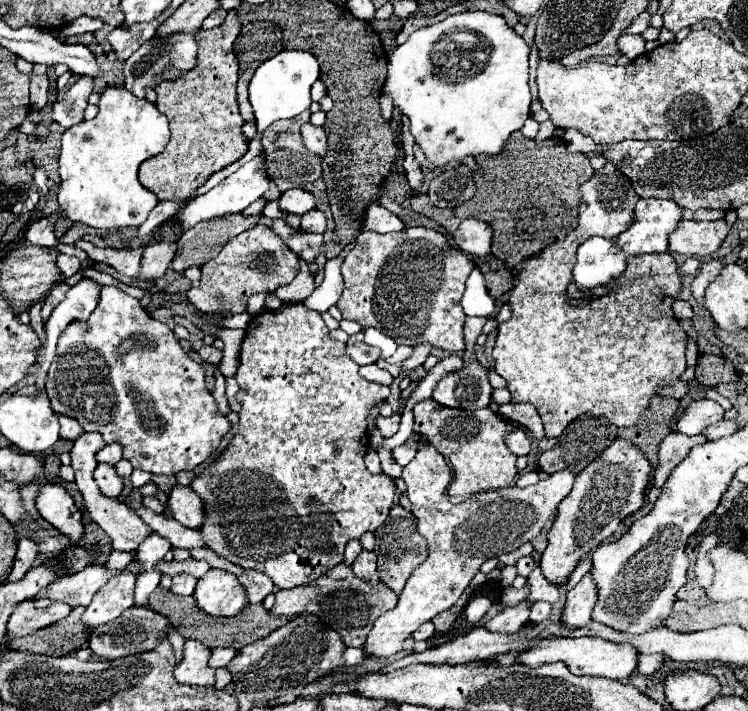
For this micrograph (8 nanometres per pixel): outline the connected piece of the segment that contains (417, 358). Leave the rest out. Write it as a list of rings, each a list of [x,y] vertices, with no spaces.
[[[428,342],[416,344],[413,347],[412,355],[404,361],[402,372],[412,370],[422,365],[426,357],[430,355],[432,346]]]

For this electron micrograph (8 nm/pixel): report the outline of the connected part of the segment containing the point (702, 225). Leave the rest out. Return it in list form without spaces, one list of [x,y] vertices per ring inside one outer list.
[[[720,219],[720,221],[684,221],[676,233],[668,239],[668,249],[672,253],[682,253],[682,255],[712,255],[714,251],[720,249],[724,243],[726,235],[730,231],[730,225]]]

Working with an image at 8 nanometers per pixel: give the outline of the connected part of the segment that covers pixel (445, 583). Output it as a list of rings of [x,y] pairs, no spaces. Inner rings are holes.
[[[424,445],[404,467],[402,479],[408,485],[408,499],[412,503],[412,515],[418,519],[418,533],[428,543],[428,557],[408,579],[396,609],[376,619],[376,625],[368,633],[362,647],[366,657],[388,659],[400,653],[404,641],[422,623],[450,609],[458,601],[486,559],[510,553],[532,541],[544,529],[546,521],[556,513],[558,503],[572,491],[574,477],[576,475],[572,471],[564,469],[542,477],[536,485],[526,489],[514,485],[488,491],[486,505],[478,503],[476,499],[466,499],[464,503],[452,505],[448,501],[448,485],[452,481],[450,467],[446,465],[444,457],[432,449],[432,445]]]

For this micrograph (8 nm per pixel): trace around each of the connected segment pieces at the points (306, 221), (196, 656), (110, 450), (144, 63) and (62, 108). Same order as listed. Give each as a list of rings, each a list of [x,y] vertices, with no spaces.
[[[318,209],[306,213],[302,217],[300,231],[304,231],[304,233],[324,233],[326,231],[326,217],[324,217],[324,213],[318,211]]]
[[[198,641],[184,643],[184,661],[176,665],[174,677],[182,685],[192,687],[212,687],[214,685],[214,669],[208,667],[210,649],[200,645]]]
[[[106,445],[106,447],[98,453],[98,463],[116,465],[120,459],[122,459],[122,449],[120,449],[120,445]]]
[[[176,33],[168,37],[152,37],[138,51],[134,51],[126,63],[124,63],[124,77],[126,83],[124,87],[134,93],[136,97],[144,99],[148,89],[156,89],[158,83],[162,81],[174,81],[186,75],[196,67],[196,53],[198,53],[198,41],[196,33]]]
[[[82,75],[76,83],[64,93],[62,101],[54,103],[54,121],[56,123],[80,123],[84,119],[84,109],[88,107],[88,97],[92,93],[94,79]]]

